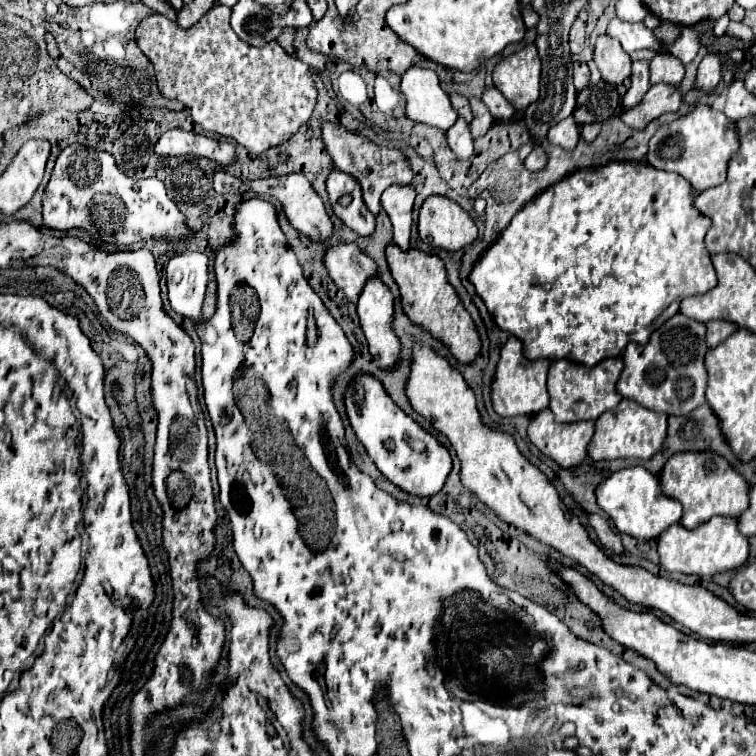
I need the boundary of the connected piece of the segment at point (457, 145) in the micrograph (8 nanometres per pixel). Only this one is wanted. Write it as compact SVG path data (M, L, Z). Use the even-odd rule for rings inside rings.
M457 118L457 122L445 132L445 136L455 158L459 158L459 162L467 162L467 158L471 158L473 154L473 138L469 132L469 124L463 118Z

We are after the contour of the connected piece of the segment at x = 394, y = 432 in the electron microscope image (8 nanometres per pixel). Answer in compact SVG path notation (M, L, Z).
M363 374L355 380L355 398L345 400L351 426L377 470L409 496L431 498L445 488L453 462L447 448L435 436L411 420L383 390L381 382Z

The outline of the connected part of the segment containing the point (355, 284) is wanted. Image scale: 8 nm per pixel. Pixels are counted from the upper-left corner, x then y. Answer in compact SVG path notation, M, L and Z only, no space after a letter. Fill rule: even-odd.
M337 244L327 250L325 266L333 282L351 302L357 302L367 280L377 276L377 264L355 244Z

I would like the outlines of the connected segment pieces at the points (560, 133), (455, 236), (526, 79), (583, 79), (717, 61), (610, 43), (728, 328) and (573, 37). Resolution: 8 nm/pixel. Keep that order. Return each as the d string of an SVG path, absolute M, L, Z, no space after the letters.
M571 116L565 118L563 122L551 126L549 134L547 134L547 142L561 146L563 150L573 150L577 140L579 140L579 128L577 128L577 124L573 122Z
M429 196L419 214L419 236L425 244L431 244L433 250L445 250L445 252L457 252L463 250L467 244L473 244L477 238L477 226L473 224L471 216L455 202L441 198L441 196Z
M535 44L525 46L521 52L503 58L493 70L493 84L515 106L525 110L535 98L539 98L541 62Z
M575 62L573 68L573 84L577 90L583 90L589 84L589 68L585 62Z
M705 54L697 69L697 88L711 92L721 78L721 54Z
M597 38L593 60L601 72L601 78L611 86L623 84L623 80L631 74L631 58L627 52L621 50L619 40L615 38Z
M727 320L707 322L707 346L709 348L719 346L719 342L725 342L725 338L729 338L735 330L737 330L737 326L733 322L727 322Z
M579 18L571 26L569 44L571 44L571 54L579 54L583 50L583 46L585 46L585 22L579 20Z

